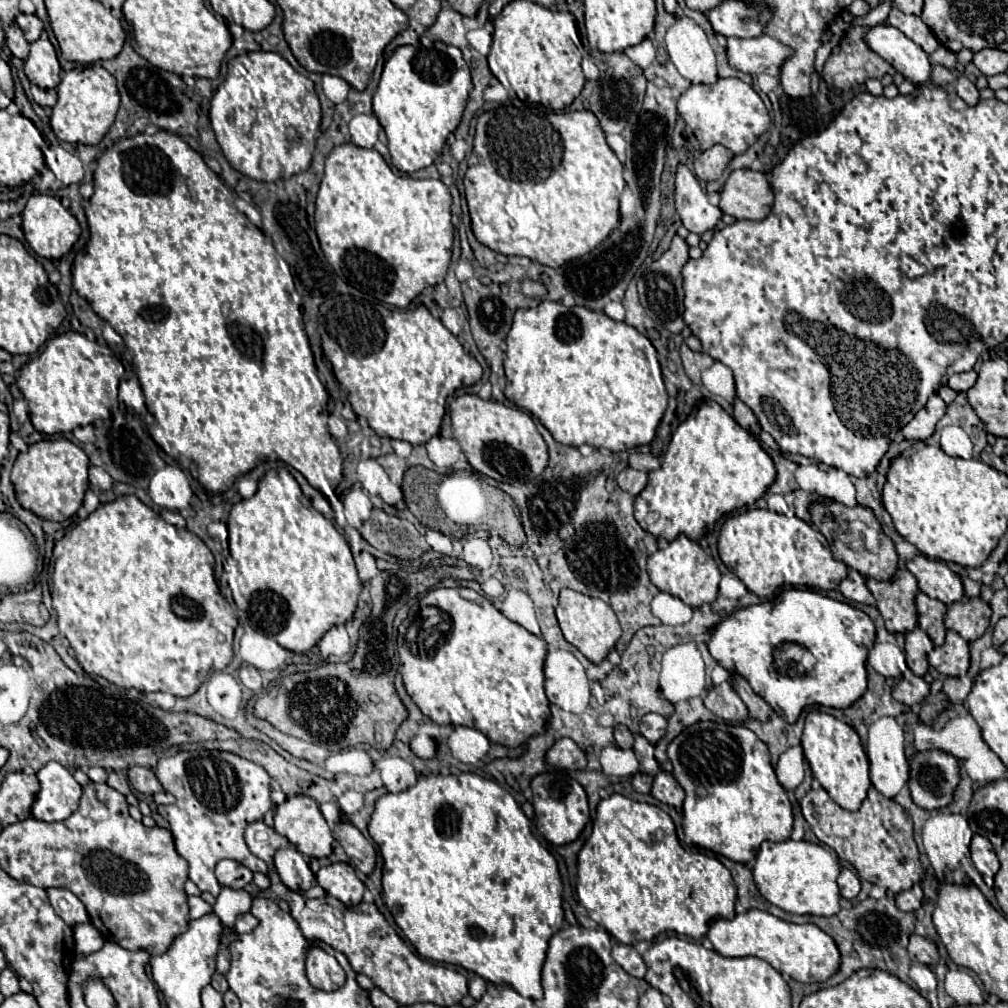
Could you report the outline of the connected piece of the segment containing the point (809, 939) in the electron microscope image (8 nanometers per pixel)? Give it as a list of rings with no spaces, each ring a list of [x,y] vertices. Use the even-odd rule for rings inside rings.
[[[750,909],[734,919],[718,919],[706,933],[714,951],[724,957],[758,957],[770,963],[782,975],[788,975],[800,983],[822,983],[830,979],[840,967],[840,953],[832,937],[828,937],[816,925],[796,925],[780,917],[774,917],[760,909]]]

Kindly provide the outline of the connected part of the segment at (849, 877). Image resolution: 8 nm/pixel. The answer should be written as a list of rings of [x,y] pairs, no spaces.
[[[842,869],[840,877],[838,877],[838,885],[840,885],[842,897],[846,897],[846,899],[854,899],[860,893],[860,879],[850,869]]]

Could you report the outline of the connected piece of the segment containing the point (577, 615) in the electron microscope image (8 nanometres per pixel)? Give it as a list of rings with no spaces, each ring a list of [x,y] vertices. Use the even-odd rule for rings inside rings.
[[[572,589],[560,591],[560,603],[556,607],[556,617],[558,617],[560,629],[566,637],[566,641],[572,643],[592,663],[600,663],[602,659],[606,659],[608,651],[614,649],[616,641],[622,635],[620,623],[618,623],[616,615],[608,603],[604,603],[602,599],[594,599],[594,597],[588,597],[584,593],[572,591]]]

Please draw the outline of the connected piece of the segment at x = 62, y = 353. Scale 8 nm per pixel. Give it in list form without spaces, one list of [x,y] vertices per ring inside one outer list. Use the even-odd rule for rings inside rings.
[[[70,331],[50,339],[44,351],[22,367],[16,385],[28,401],[34,429],[44,435],[56,435],[110,419],[123,374],[119,357],[107,345],[88,341],[84,335]]]

